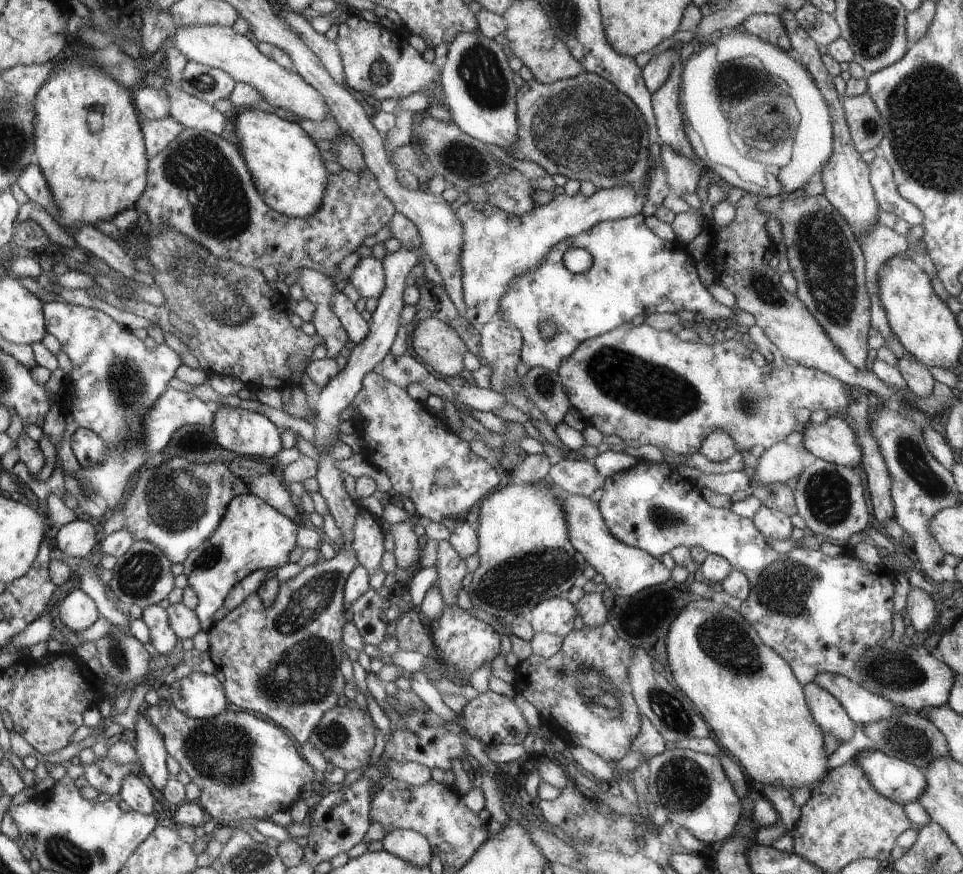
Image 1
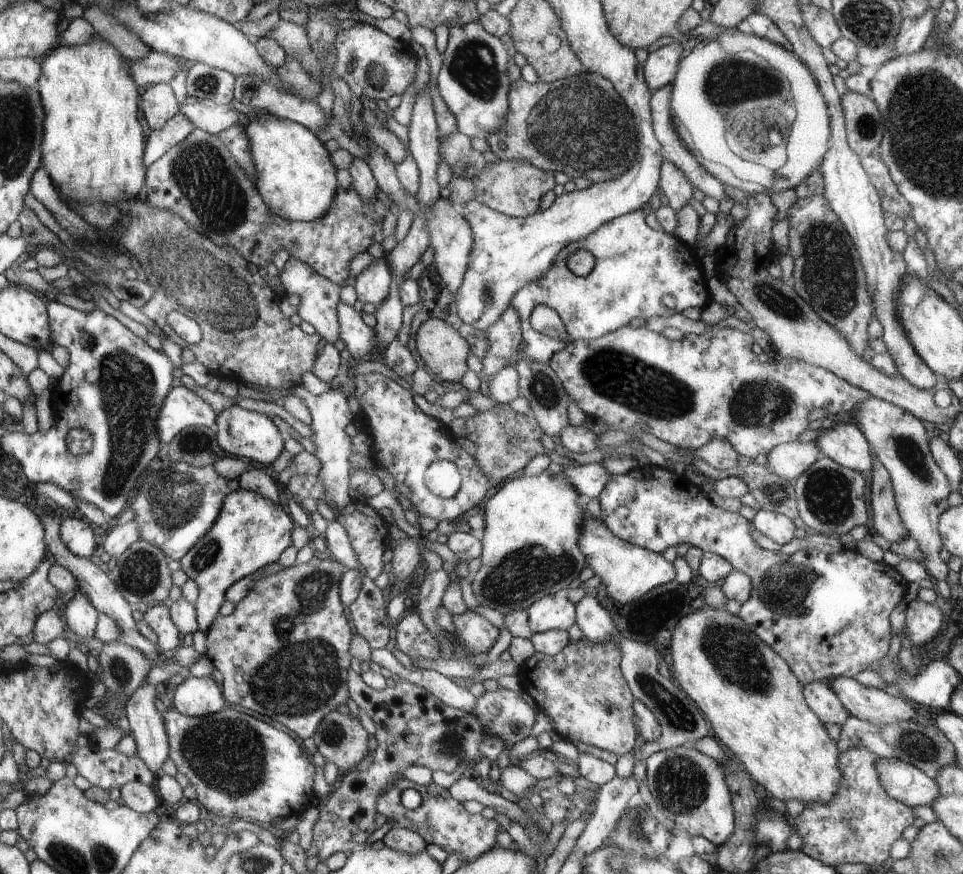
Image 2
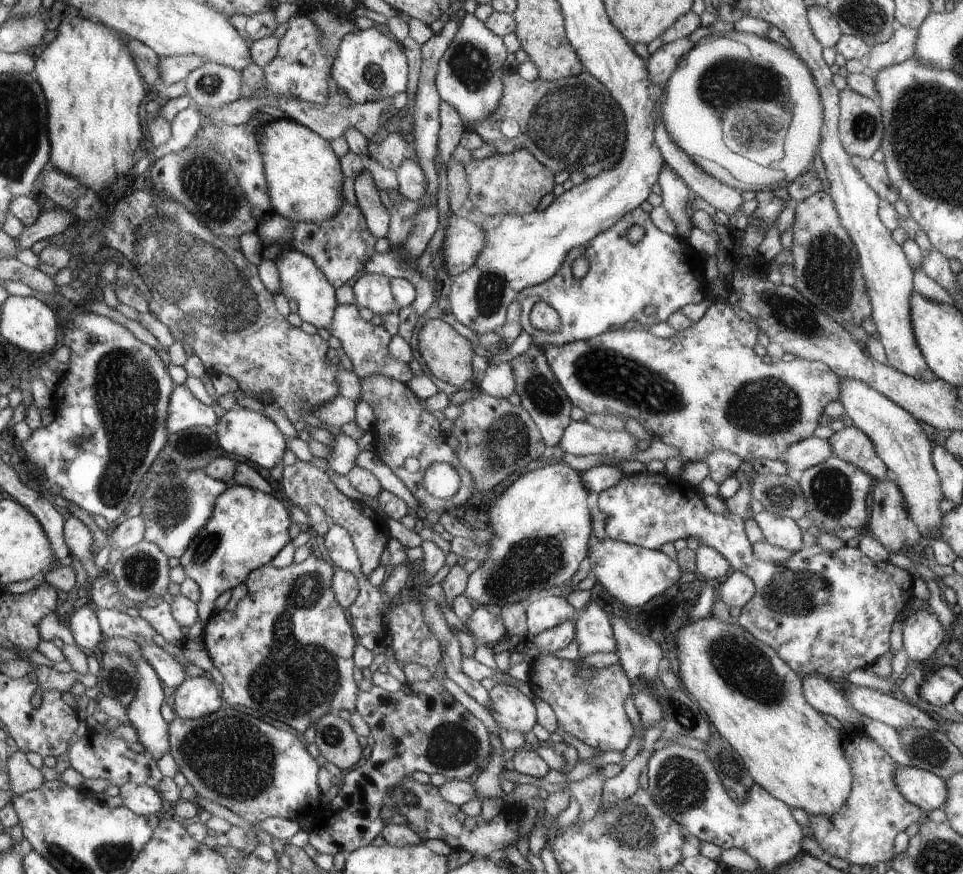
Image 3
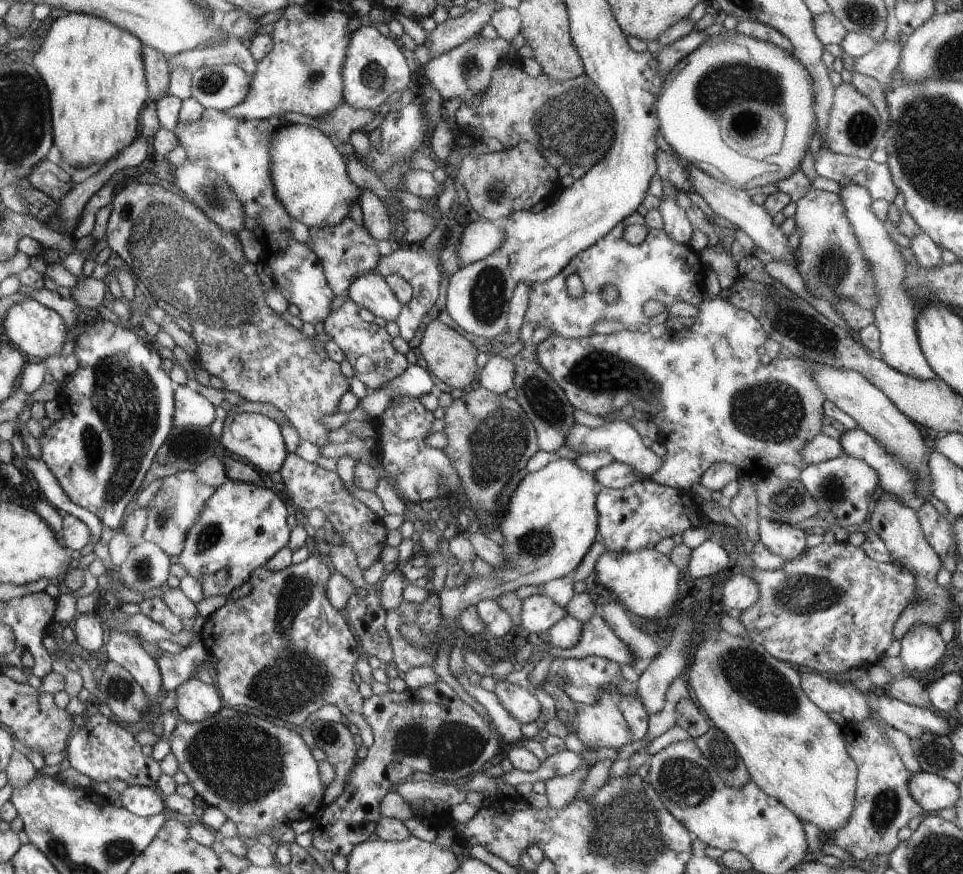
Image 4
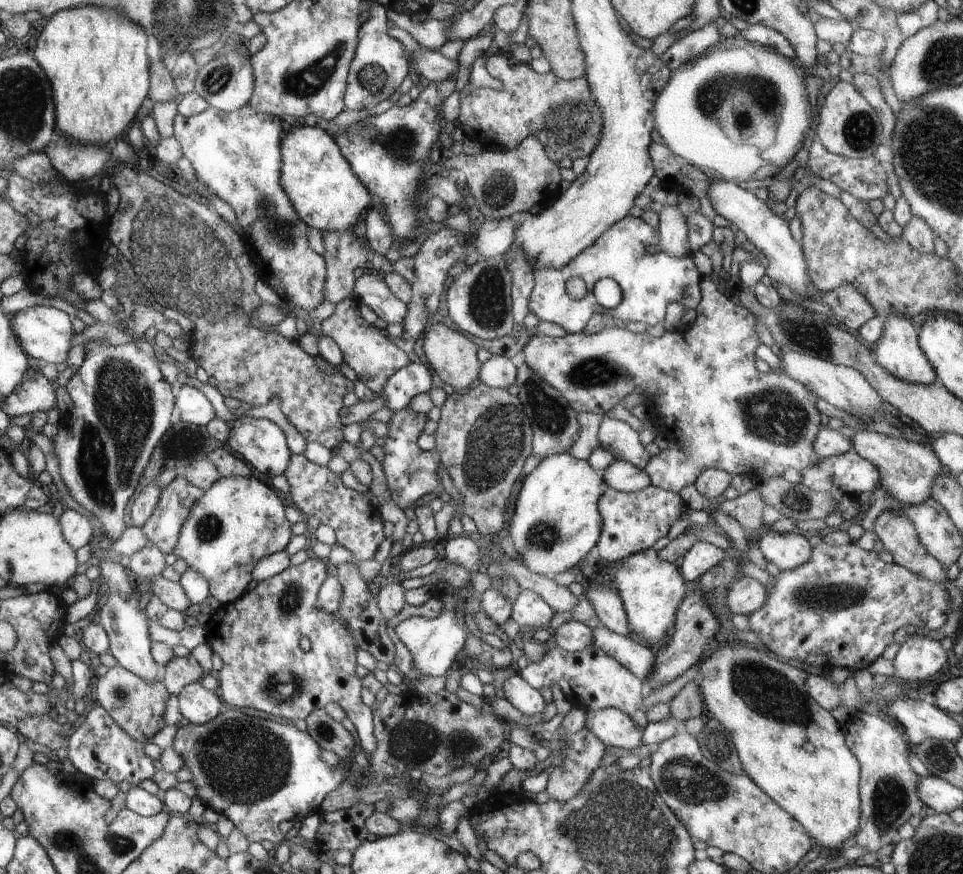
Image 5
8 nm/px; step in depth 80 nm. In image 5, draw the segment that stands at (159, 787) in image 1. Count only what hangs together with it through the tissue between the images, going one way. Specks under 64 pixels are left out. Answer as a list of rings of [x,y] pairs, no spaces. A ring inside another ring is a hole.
[[[99,561],[98,563],[101,574],[109,580],[109,586],[107,583],[103,586],[108,600],[100,608],[100,622],[109,638],[108,653],[115,658],[118,665],[142,680],[150,684],[162,682],[165,677],[165,668],[154,660],[151,653],[153,640],[149,635],[148,616],[144,610],[138,610],[138,601],[132,596],[132,590],[137,585],[130,580],[130,573],[120,563],[114,561]]]

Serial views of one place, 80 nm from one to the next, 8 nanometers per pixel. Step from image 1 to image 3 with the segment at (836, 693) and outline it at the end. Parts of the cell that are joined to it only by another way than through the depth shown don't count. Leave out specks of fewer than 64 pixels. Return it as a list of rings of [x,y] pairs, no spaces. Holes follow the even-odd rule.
[[[848,680],[837,683],[846,702],[869,719],[880,721],[897,731],[904,727],[914,727],[945,732],[940,722],[936,723],[928,713],[904,700],[900,701],[888,693],[870,687],[855,685]]]

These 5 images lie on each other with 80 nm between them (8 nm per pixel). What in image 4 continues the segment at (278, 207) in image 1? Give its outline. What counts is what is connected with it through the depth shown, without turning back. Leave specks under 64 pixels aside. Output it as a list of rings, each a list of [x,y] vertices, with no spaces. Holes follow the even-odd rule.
[[[282,121],[269,142],[273,157],[273,187],[278,188],[278,200],[292,219],[306,224],[309,229],[334,226],[350,214],[353,202],[359,202],[361,188],[356,186],[346,170],[342,154],[338,154],[332,139],[306,124]]]

